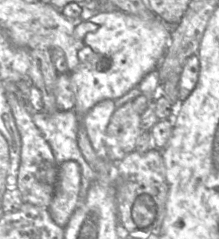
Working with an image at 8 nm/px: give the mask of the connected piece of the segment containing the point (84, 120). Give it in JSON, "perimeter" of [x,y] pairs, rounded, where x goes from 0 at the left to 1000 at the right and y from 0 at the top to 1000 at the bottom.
{"perimeter":[[[479,414],[434,435],[365,494],[365,523],[388,536],[420,615],[457,657],[484,657],[479,561],[525,460],[521,418]]]}

